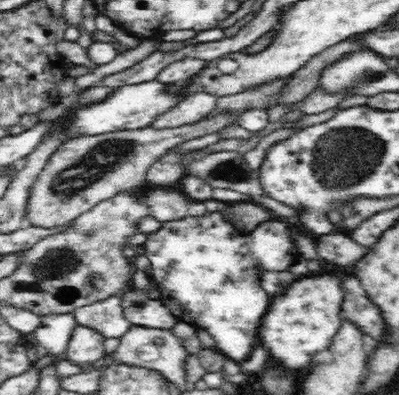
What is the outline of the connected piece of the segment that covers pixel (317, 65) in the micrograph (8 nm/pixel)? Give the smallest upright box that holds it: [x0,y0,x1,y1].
[281,33,371,105]

